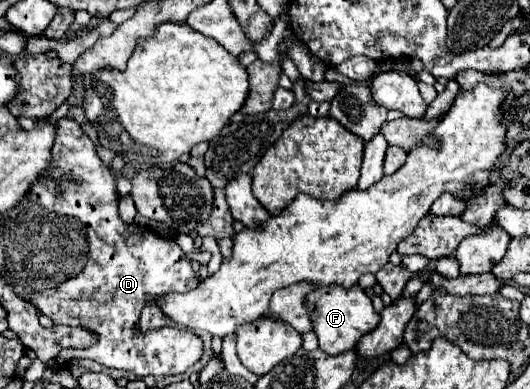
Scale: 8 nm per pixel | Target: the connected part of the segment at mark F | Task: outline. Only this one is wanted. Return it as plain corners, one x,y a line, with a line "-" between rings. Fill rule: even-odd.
355,284
351,288
343,286
321,286
307,298
307,308
311,310
315,332
319,336
319,348
329,356
353,350
361,336
369,334
379,324
379,314
373,310
371,298

